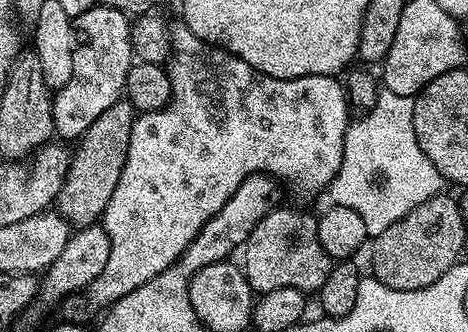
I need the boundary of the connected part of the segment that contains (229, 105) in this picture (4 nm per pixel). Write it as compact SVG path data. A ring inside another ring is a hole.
M177 24L177 27L174 25L170 29L169 38L172 53L167 61L167 69L171 80L171 100L168 106L164 106L162 110L146 114L138 113L134 117L131 140L127 148L127 160L123 164L123 176L119 176L119 184L115 184L115 192L111 192L111 200L107 200L107 208L103 215L103 225L107 236L110 237L110 255L103 272L100 272L98 278L87 287L89 302L98 312L114 306L123 296L127 296L127 292L135 292L135 288L139 288L139 284L147 284L147 280L159 276L159 272L174 269L181 254L195 240L196 234L227 204L228 198L239 188L245 178L252 174L272 175L282 183L290 182L301 194L317 194L320 190L322 193L336 178L339 168L343 164L345 133L351 121L351 115L349 115L351 101L347 95L346 87L340 81L337 83L338 79L334 75L272 78L251 68L251 64L247 64L242 58L236 58L234 54L227 53L221 47L199 40L199 36L195 36L191 32L191 28L187 28L183 24Z

